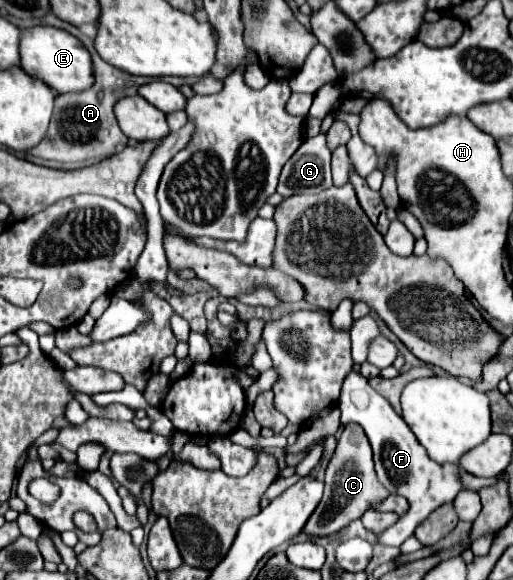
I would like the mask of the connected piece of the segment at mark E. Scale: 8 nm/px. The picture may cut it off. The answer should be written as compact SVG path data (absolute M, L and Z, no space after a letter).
M39 25L21 31L21 67L31 77L45 81L57 93L83 91L93 83L93 65L89 51L85 51L83 43L77 37L51 25Z

